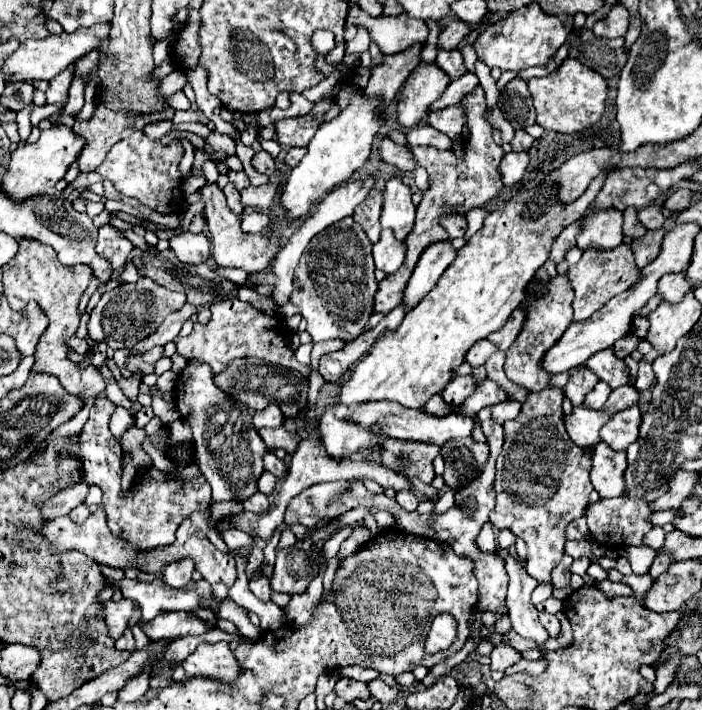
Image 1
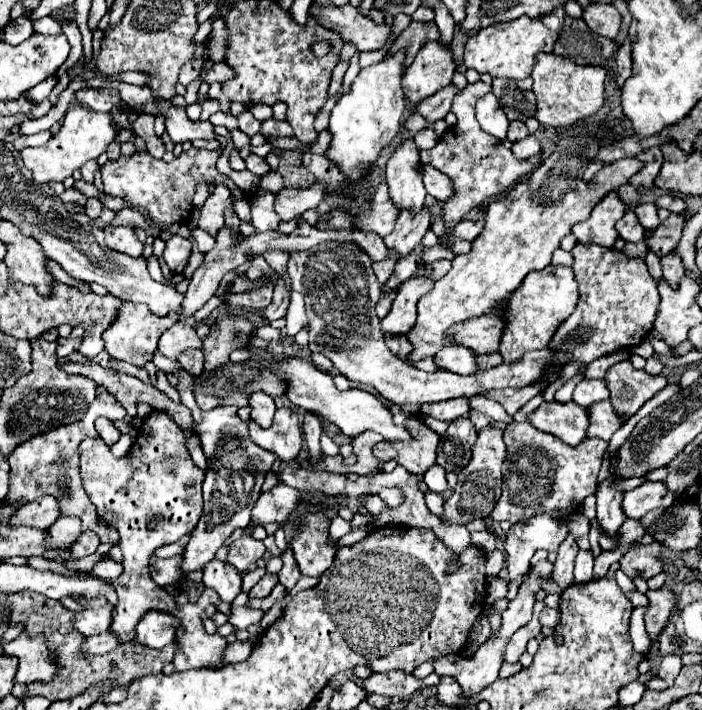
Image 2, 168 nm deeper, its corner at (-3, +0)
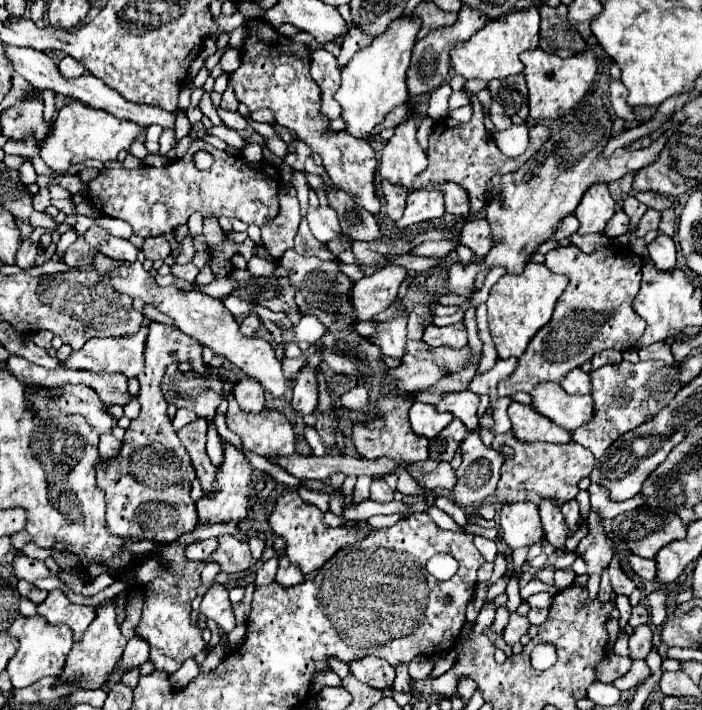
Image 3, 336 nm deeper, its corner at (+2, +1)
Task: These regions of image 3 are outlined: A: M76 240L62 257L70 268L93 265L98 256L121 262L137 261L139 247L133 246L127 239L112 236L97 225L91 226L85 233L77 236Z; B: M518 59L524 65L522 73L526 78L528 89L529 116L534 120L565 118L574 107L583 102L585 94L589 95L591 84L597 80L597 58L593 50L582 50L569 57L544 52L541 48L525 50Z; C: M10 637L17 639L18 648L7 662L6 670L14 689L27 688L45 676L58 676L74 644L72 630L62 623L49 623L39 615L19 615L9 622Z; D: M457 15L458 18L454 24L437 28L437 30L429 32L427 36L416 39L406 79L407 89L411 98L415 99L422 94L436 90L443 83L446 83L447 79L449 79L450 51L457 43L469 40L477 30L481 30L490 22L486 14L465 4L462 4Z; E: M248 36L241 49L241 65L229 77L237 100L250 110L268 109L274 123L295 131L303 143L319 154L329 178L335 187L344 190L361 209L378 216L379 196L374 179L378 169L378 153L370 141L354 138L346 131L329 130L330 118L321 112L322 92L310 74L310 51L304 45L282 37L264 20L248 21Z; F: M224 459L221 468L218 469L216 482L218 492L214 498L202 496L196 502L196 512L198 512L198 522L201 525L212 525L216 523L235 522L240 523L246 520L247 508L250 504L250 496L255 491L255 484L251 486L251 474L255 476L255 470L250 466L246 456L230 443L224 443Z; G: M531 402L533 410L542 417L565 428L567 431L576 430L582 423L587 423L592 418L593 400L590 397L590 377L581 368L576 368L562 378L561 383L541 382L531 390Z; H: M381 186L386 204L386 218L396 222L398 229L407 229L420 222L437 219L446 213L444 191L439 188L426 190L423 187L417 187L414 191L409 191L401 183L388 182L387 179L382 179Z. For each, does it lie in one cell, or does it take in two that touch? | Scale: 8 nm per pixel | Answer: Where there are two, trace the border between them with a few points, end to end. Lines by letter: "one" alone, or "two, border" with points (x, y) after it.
A: one
B: one
C: one
D: one
E: one
F: one
G: two, border (560, 383), (560, 386), (569, 393), (589, 395)
H: two, border (410, 191), (406, 195), (403, 213), (397, 222)

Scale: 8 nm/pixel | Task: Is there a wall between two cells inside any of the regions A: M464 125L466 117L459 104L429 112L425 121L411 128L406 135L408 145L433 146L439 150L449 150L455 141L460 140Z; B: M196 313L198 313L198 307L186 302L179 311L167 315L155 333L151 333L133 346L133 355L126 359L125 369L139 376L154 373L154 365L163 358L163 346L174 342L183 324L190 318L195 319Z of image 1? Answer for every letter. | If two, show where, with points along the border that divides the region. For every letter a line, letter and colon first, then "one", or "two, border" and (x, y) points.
A: two, border (424, 122), (444, 132), (454, 141)
B: two, border (162, 346), (155, 345), (143, 354), (133, 353)

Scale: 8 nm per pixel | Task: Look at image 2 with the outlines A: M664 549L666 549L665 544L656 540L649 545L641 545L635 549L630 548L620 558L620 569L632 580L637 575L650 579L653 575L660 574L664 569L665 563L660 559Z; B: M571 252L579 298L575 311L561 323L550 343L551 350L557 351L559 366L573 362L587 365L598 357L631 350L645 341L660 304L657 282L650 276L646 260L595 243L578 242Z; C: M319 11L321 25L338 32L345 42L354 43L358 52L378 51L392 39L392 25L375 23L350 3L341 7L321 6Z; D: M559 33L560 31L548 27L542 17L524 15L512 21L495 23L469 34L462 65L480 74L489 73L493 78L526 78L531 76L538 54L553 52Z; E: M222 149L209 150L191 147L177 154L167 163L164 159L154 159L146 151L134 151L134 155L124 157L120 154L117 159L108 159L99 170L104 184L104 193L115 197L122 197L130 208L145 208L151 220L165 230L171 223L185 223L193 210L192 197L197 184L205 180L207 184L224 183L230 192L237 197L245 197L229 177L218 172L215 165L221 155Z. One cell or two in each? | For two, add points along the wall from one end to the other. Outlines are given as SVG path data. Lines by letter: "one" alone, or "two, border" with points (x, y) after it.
A: one
B: one
C: one
D: one
E: one

